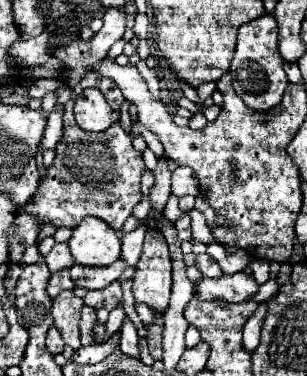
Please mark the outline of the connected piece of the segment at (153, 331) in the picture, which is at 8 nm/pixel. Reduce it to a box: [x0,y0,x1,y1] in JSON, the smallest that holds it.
[146,313,162,359]

